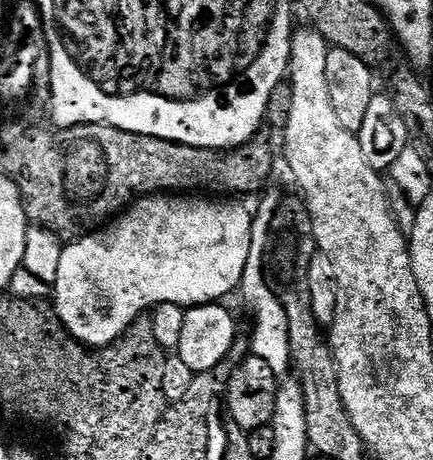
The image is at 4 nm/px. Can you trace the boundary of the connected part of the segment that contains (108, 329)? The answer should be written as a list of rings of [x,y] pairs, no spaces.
[[[190,194],[143,196],[129,205],[109,226],[67,243],[60,254],[60,274],[56,274],[56,282],[52,285],[52,303],[60,322],[74,339],[87,348],[107,348],[121,338],[134,320],[155,306],[190,306],[186,308],[180,355],[195,374],[213,372],[217,364],[229,357],[230,348],[236,342],[234,320],[229,310],[210,303],[224,299],[242,283],[253,222],[251,209],[242,204],[245,203],[234,198],[195,198]]]

